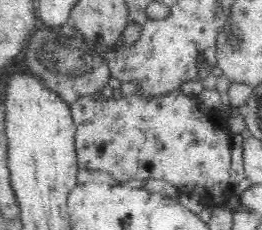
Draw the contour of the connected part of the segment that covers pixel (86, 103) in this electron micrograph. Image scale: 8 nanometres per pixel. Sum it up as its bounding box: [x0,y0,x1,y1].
[68,90,231,206]

